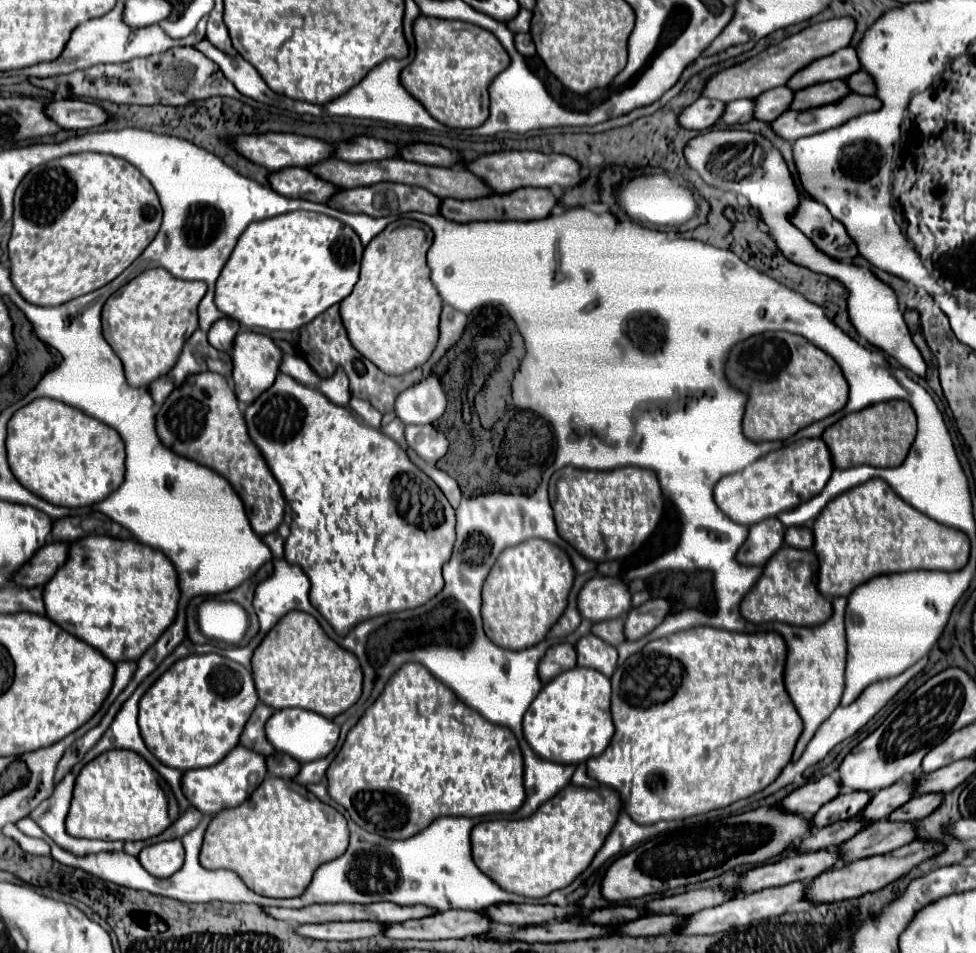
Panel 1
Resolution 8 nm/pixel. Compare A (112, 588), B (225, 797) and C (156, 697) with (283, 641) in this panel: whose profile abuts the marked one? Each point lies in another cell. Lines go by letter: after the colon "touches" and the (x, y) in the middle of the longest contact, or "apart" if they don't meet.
A: apart
B: apart
C: touches (255, 685)

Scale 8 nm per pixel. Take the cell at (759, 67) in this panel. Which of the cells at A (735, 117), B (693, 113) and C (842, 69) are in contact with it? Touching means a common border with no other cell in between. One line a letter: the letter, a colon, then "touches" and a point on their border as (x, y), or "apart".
A: touches (741, 98)
B: touches (714, 99)
C: touches (815, 60)

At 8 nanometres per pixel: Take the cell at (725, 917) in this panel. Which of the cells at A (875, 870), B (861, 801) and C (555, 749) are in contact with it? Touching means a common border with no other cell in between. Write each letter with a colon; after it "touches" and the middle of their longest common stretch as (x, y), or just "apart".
A: touches (807, 893)
B: apart
C: apart

